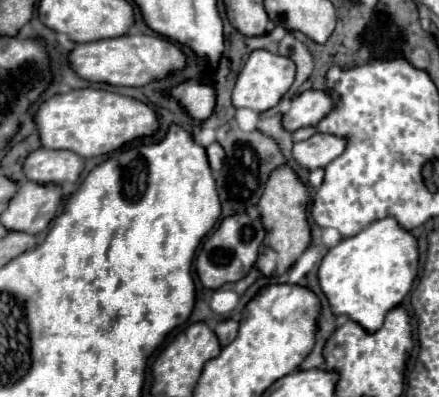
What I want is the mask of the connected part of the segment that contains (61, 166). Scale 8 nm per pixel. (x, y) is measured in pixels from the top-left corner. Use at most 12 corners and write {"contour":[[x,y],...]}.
{"contour":[[37,148],[23,162],[27,180],[77,182],[83,158]]}

